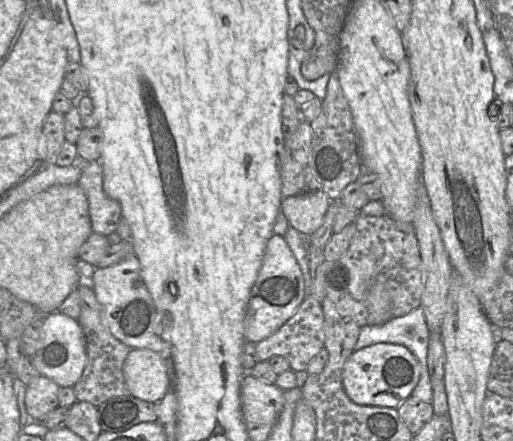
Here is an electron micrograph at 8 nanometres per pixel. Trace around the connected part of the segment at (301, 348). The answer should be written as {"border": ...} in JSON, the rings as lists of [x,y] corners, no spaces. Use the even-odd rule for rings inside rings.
{"border":[[[309,293],[287,322],[273,335],[256,344],[256,356],[259,362],[282,356],[288,360],[293,371],[305,371],[313,357],[325,347],[324,344],[325,317],[322,305]]]}

